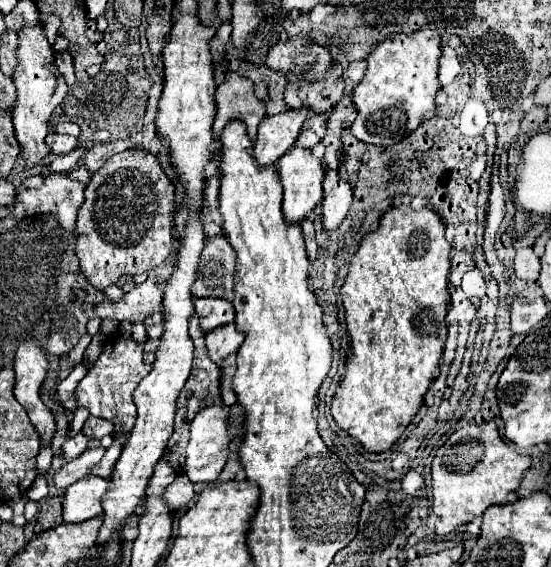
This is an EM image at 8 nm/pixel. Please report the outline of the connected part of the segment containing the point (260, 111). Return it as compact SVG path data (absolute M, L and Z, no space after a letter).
M227 73L225 81L217 87L215 103L217 103L217 115L213 123L213 135L221 133L223 125L227 121L239 119L247 125L247 133L251 139L257 137L257 125L265 117L265 103L255 95L255 85L241 77L239 73Z

